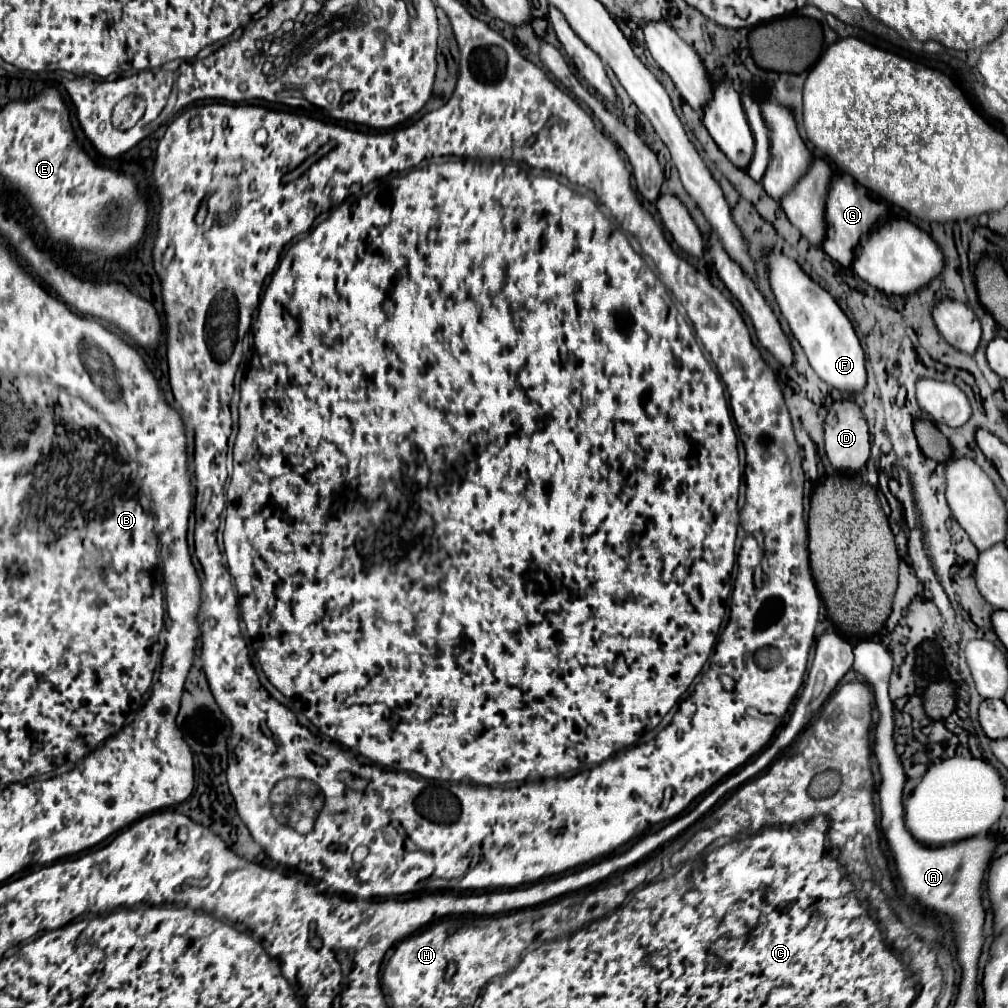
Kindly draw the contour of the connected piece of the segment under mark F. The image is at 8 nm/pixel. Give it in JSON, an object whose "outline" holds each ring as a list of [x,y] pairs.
{"outline":[[[771,251],[767,257],[769,263],[769,281],[779,303],[783,317],[787,319],[793,337],[801,343],[811,367],[815,373],[843,393],[863,393],[867,385],[867,369],[865,369],[865,353],[859,345],[857,333],[849,321],[849,317],[841,311],[835,299],[821,285],[809,279],[807,273],[789,257]]]}

